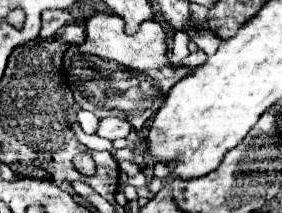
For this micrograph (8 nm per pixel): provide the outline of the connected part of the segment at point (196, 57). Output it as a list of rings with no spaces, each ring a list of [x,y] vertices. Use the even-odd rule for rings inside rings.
[[[197,48],[197,50],[195,50],[195,52],[191,52],[187,58],[183,58],[183,62],[181,62],[181,64],[183,64],[183,66],[187,66],[187,68],[197,68],[199,64],[203,64],[203,62],[205,62],[205,58],[207,58],[207,56],[205,56],[205,52]]]

